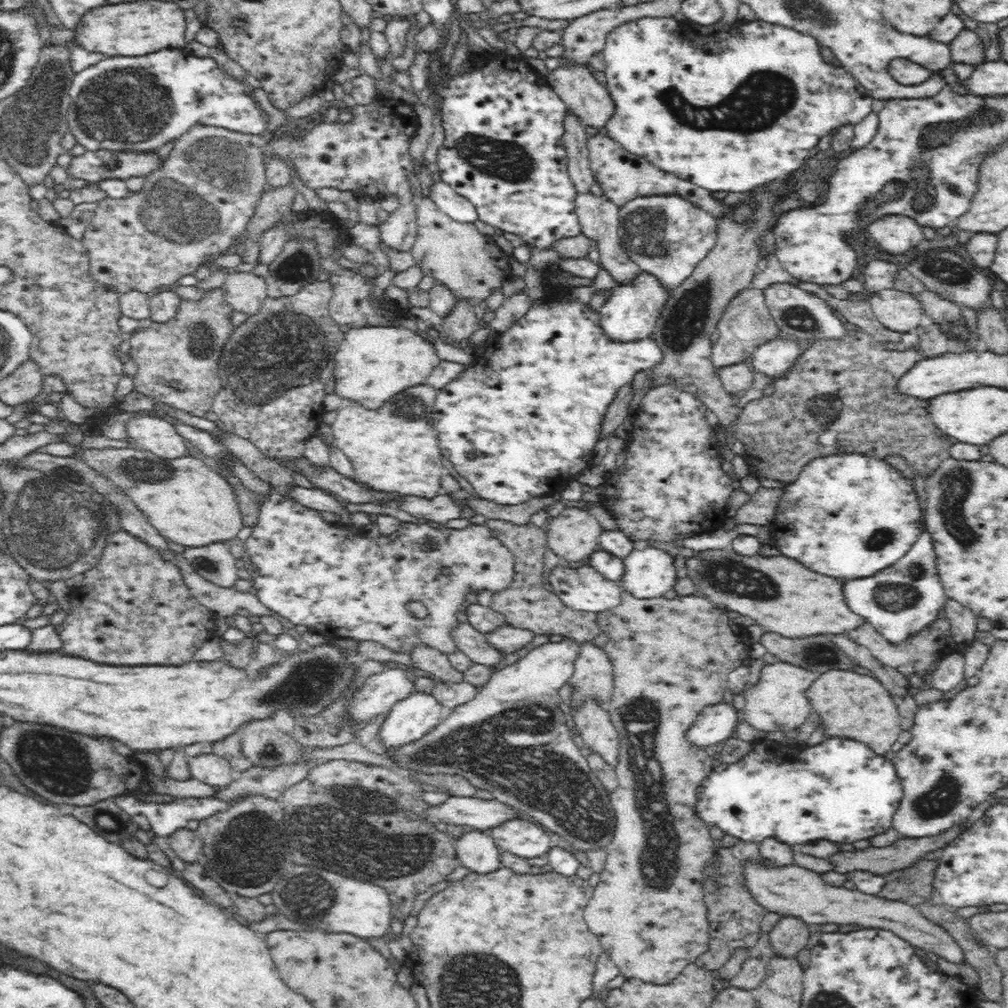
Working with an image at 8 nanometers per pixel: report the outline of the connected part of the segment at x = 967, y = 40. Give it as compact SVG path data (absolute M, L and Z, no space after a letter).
M968 30L964 34L958 35L958 38L950 43L950 47L952 47L954 63L968 64L971 70L988 64L986 44L976 32Z

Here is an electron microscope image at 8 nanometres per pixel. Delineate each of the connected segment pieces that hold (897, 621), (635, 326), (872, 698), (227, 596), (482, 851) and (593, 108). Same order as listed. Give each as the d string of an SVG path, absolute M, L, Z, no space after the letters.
M922 532L900 561L880 570L880 574L872 578L846 582L846 598L850 608L868 618L867 622L886 642L893 646L904 646L907 640L927 633L935 625L948 599L935 561L932 538L928 532Z
M640 272L633 285L619 284L611 290L611 295L599 313L598 327L604 339L612 343L627 343L648 338L653 333L654 322L657 321L659 311L668 297L665 296L664 289L658 285L656 278Z
M828 670L812 684L812 688L808 688L808 700L824 718L828 726L825 732L830 736L863 742L880 756L886 754L900 736L900 717L903 714L898 710L899 701L872 676L852 670Z
M176 554L170 561L176 566L182 581L190 590L191 595L206 608L214 611L216 615L234 615L238 608L245 608L252 615L270 615L271 610L264 606L260 599L252 593L241 593L233 588L224 589L202 579L187 561L185 554Z
M470 831L456 841L459 862L467 869L491 873L505 866L494 839L485 831Z
M562 63L545 79L586 125L603 129L616 116L616 104L609 90L587 68L575 70Z

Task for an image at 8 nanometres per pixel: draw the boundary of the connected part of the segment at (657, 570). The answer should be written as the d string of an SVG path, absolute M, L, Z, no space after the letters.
M642 545L623 560L626 576L622 590L636 598L663 597L678 582L675 558L664 550Z

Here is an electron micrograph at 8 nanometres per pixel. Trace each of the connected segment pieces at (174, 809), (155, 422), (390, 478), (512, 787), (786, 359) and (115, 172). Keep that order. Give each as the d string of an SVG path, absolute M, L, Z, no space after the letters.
M138 793L112 798L118 808L132 816L144 816L149 820L154 836L168 838L177 830L186 829L189 820L202 820L224 810L226 806L214 797L180 799L175 803L156 803L140 800Z
M151 415L134 416L127 422L127 433L140 449L165 459L186 457L186 438L179 433L173 420Z
M404 389L380 408L368 408L355 400L349 400L339 408L331 424L333 438L351 460L354 478L358 482L404 497L431 499L443 493L440 485L443 452L438 442L438 430L432 426L432 418L428 418L435 412L432 394L436 391L428 390L428 394L424 394L428 406Z
M566 641L545 643L530 650L515 664L493 671L492 676L478 688L475 697L456 706L428 734L418 741L404 742L399 748L389 750L382 746L382 755L394 758L397 770L409 775L421 772L430 776L458 775L478 790L488 790L494 800L517 808L524 816L540 827L556 832L568 839L580 852L607 848L616 830L615 810L611 794L589 765L588 757L580 753L580 746L572 741L568 729L568 714L560 709L560 688L568 684L575 673L580 655L579 643Z
M781 338L766 341L751 354L752 371L768 378L780 378L801 353L796 341Z
M86 151L79 157L73 157L66 168L68 178L85 180L97 184L106 178L120 178L126 181L131 177L143 177L156 171L161 165L157 154L140 155L138 153L109 153Z

